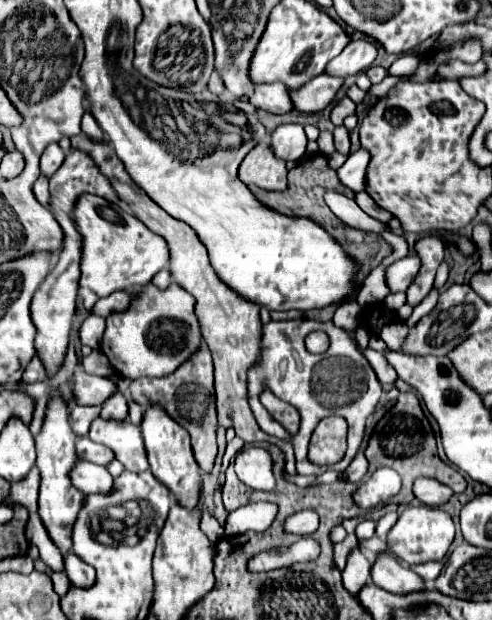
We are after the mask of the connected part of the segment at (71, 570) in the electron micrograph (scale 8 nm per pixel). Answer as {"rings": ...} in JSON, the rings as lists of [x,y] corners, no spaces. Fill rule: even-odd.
{"rings":[[[72,551],[64,553],[64,571],[70,577],[72,585],[76,585],[76,587],[92,587],[92,581],[96,579],[94,567],[90,567],[82,559],[78,559],[78,555]]]}

